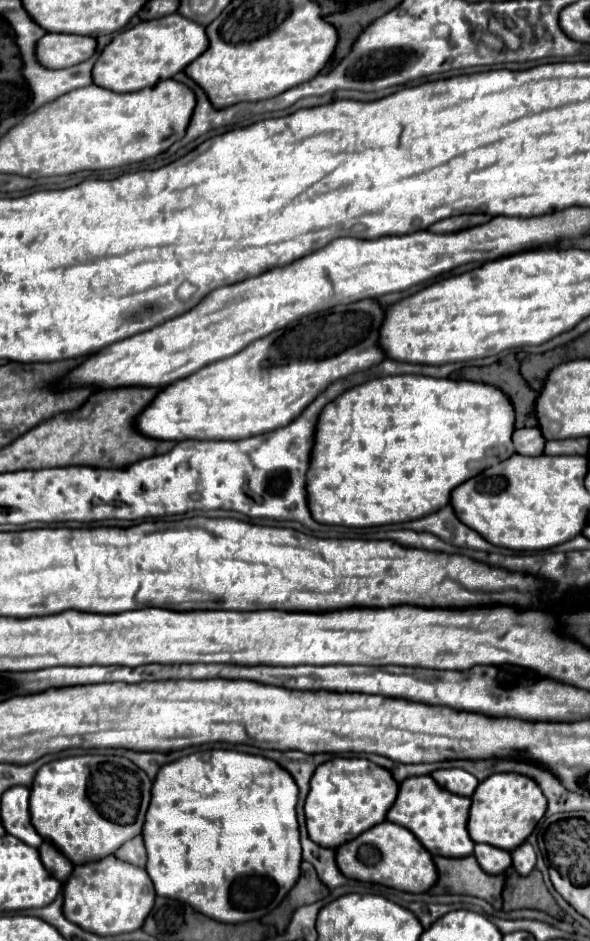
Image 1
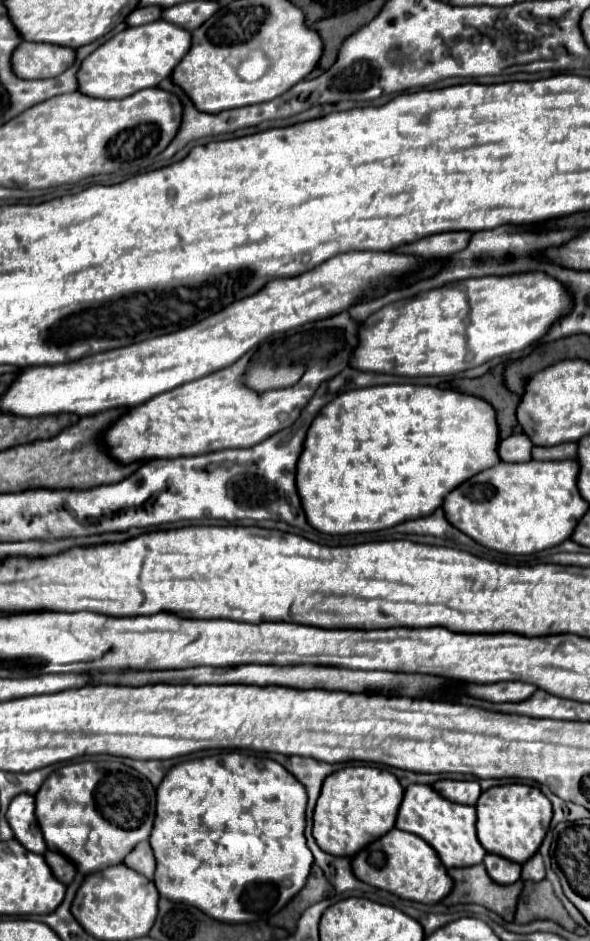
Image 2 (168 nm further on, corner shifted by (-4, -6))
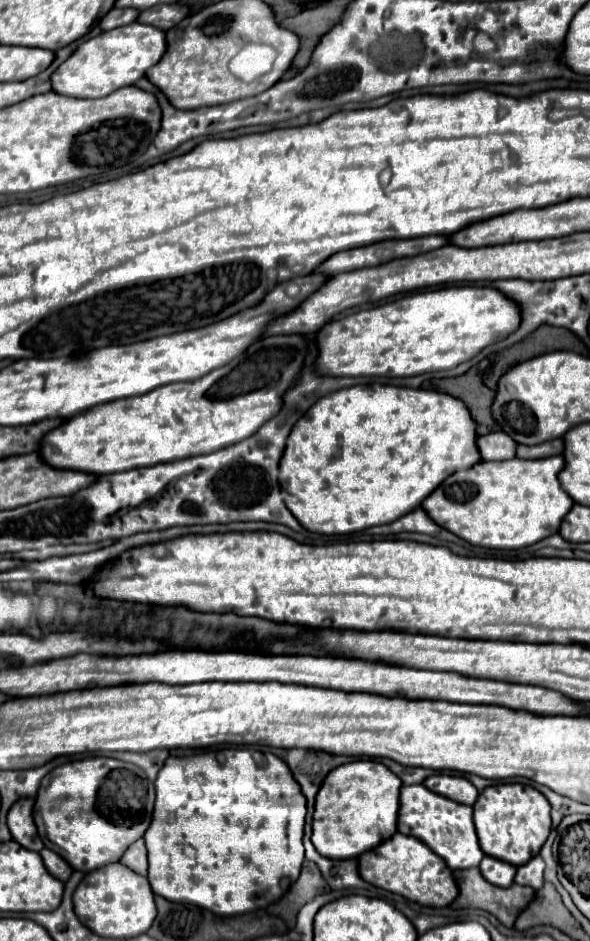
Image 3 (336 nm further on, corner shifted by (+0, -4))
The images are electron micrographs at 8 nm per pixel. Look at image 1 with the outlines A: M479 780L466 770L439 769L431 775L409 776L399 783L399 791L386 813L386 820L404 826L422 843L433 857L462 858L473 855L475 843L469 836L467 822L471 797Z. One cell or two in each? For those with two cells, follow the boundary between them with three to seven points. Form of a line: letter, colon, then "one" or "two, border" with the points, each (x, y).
A: two, border (431, 775), (436, 782), (450, 792), (470, 797)

